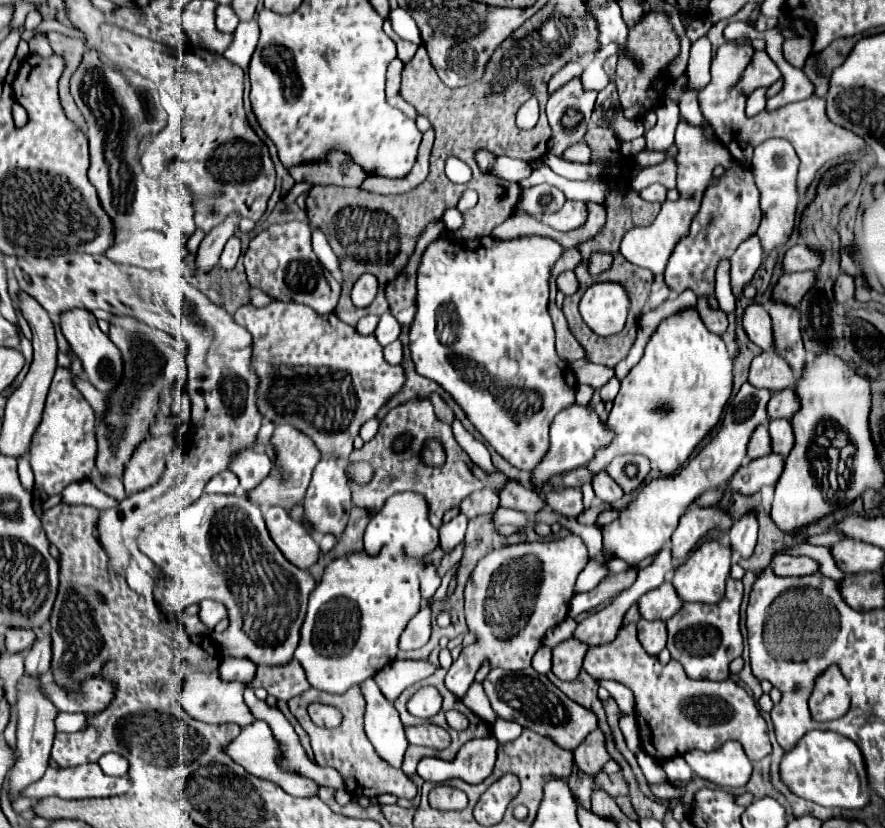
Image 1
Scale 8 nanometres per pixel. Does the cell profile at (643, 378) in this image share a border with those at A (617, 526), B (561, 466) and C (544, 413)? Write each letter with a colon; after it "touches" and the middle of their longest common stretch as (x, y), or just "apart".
A: touches (683, 465)
B: touches (602, 445)
C: apart

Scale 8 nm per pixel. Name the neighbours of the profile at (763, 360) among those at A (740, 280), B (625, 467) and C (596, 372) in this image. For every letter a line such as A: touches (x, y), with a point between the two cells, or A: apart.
A: apart
B: apart
C: apart

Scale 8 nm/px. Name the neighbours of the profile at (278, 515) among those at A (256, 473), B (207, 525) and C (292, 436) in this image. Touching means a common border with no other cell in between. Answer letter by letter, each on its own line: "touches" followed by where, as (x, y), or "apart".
A: apart
B: touches (277, 546)
C: touches (277, 507)

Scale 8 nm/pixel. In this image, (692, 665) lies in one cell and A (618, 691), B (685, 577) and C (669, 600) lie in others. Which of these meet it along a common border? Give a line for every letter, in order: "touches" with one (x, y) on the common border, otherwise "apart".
A: apart
B: touches (710, 604)
C: touches (675, 613)

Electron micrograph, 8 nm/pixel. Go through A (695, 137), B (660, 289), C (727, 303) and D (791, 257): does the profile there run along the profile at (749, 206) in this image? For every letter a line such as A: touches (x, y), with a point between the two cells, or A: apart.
A: touches (688, 226)
B: touches (668, 287)
C: touches (714, 281)
D: apart

